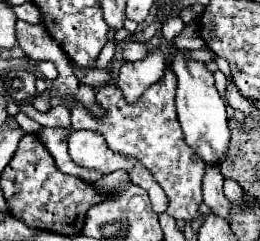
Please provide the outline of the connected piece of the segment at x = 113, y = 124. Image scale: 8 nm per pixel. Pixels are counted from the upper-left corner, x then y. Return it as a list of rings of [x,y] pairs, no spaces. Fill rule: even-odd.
[[[168,69],[166,75],[158,83],[150,85],[134,105],[128,103],[122,91],[113,86],[115,85],[98,87],[96,103],[100,103],[100,107],[104,109],[102,117],[94,117],[88,109],[84,109],[82,103],[76,101],[72,109],[72,127],[94,129],[102,133],[110,149],[122,155],[132,155],[146,169],[150,169],[154,179],[170,199],[168,215],[186,221],[198,217],[198,207],[202,203],[202,175],[206,165],[182,137],[182,127],[178,125],[178,117],[174,113],[174,73],[170,73]]]

